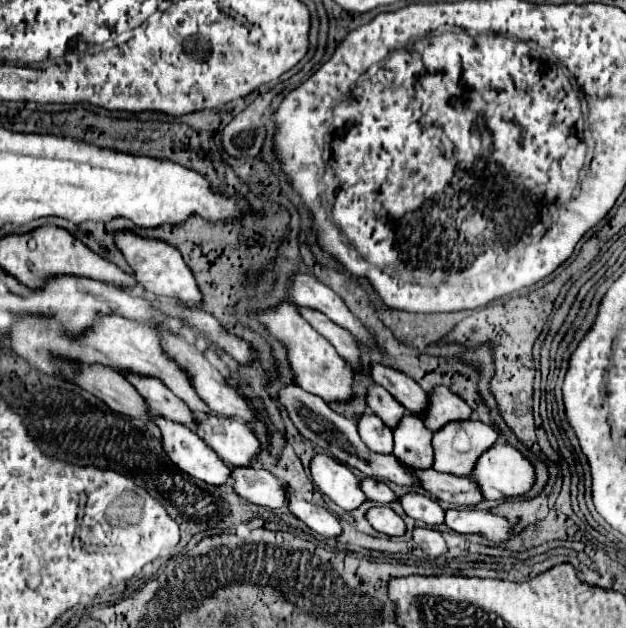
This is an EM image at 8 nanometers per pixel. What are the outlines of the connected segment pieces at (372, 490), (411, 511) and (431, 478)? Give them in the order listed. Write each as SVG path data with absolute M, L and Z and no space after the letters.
M365 477L359 481L359 487L361 491L371 499L371 501L377 501L377 503L389 503L395 499L393 491L383 483L383 481L377 481L373 477Z
M411 491L411 493L405 493L399 499L399 503L411 519L421 521L425 525L443 525L443 521L445 521L443 509L427 495Z
M407 467L417 479L419 479L419 485L443 499L443 501L449 501L449 503L455 503L455 505L477 505L483 497L481 493L477 491L477 485L473 481L469 481L467 477L457 477L457 475L451 475L451 473L439 473L435 469L413 469L413 467Z

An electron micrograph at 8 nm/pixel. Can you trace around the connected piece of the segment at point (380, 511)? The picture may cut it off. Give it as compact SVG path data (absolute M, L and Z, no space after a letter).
M375 505L375 507L371 507L365 513L365 519L369 521L369 525L375 531L385 533L389 537L397 537L397 535L403 535L405 533L403 519L397 513L393 513L387 505Z

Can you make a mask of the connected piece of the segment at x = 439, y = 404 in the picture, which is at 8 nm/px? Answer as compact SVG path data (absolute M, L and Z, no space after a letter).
M443 385L435 387L435 391L429 393L429 405L421 413L421 421L429 431L441 429L447 421L469 419L469 417L471 417L471 407L459 395L455 395Z

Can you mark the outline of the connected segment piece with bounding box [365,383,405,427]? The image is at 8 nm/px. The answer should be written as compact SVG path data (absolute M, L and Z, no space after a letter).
M375 383L367 387L365 403L387 427L395 427L397 419L401 419L401 415L405 415L405 407L401 403L397 403L393 399L393 395L389 395L381 385L375 385Z

